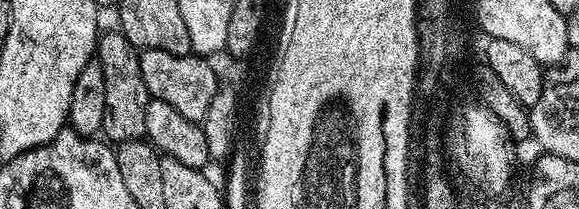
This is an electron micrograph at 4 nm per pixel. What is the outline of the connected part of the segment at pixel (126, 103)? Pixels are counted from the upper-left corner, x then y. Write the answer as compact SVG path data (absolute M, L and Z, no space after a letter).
M101 31L96 42L94 60L102 66L102 75L106 78L106 118L103 135L109 141L116 140L115 142L141 139L146 130L146 106L150 97L146 82L142 78L140 52L124 37L123 32Z

